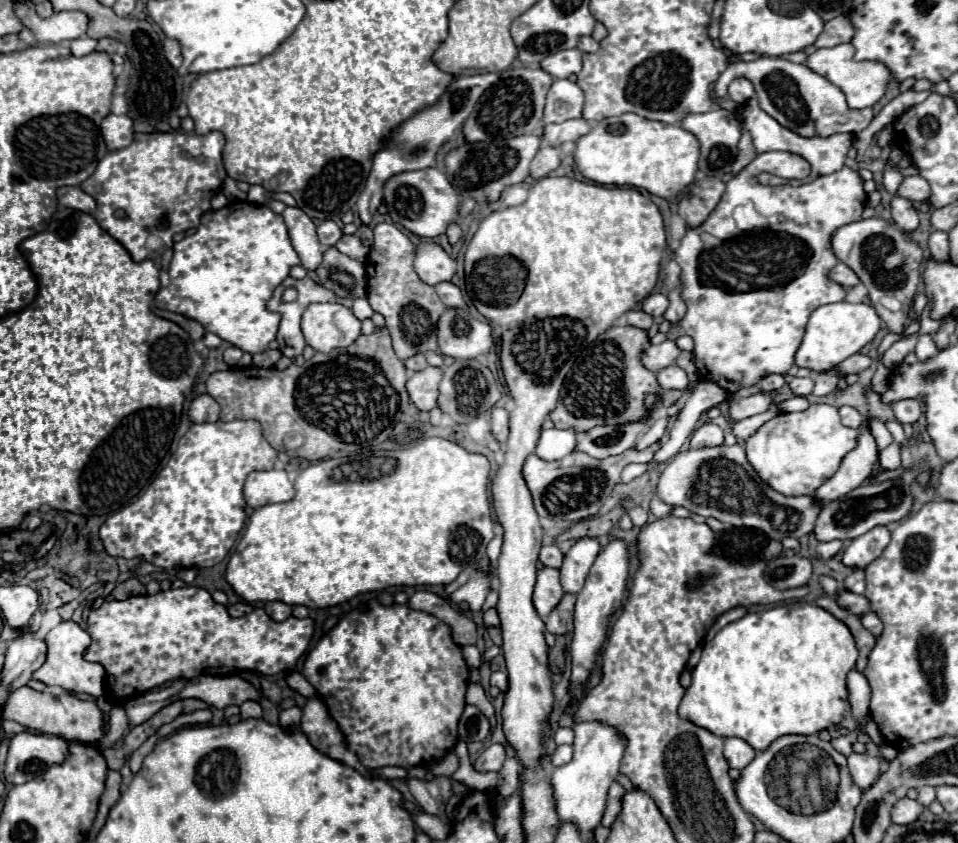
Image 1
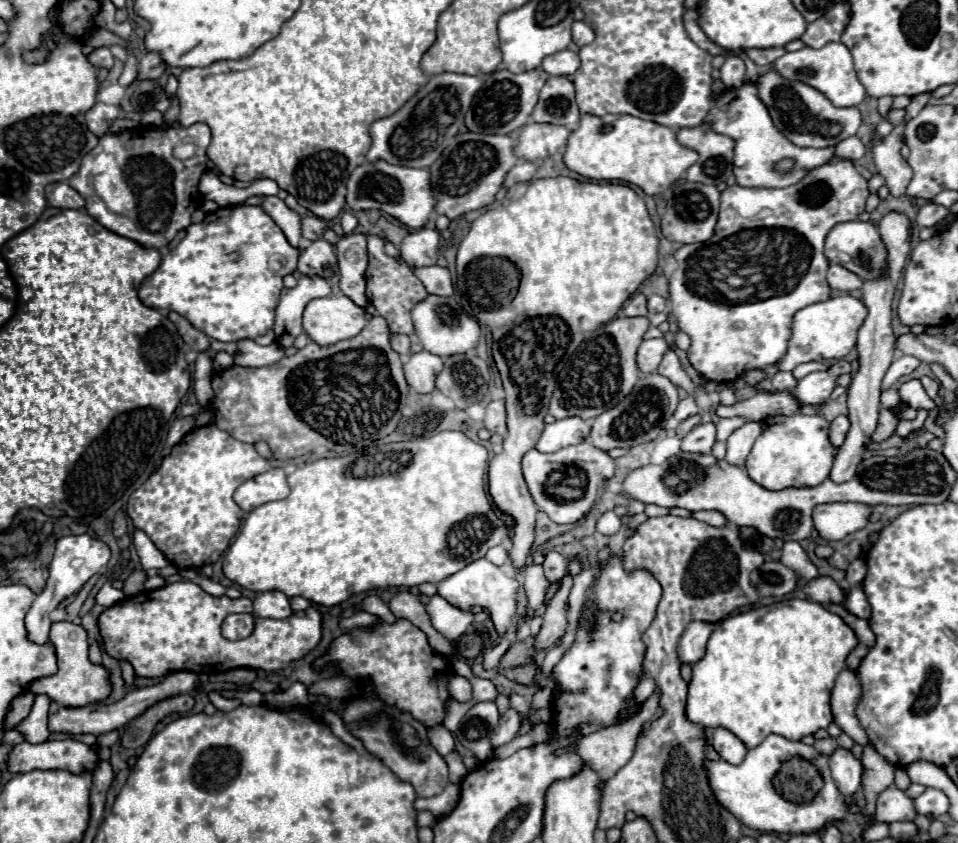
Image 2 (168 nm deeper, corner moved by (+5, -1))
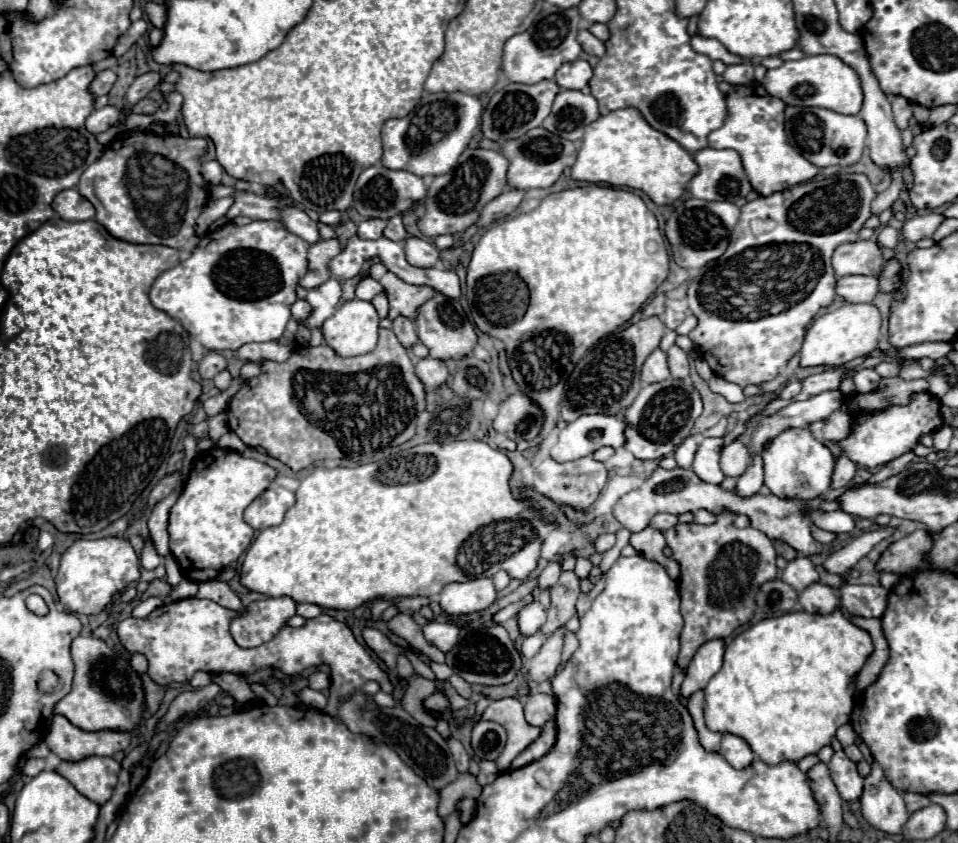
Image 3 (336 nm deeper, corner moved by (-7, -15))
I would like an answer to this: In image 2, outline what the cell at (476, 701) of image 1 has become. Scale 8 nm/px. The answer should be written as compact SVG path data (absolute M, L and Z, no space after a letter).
M454 675L448 689L450 689L450 695L452 695L454 701L458 701L458 703L468 703L468 701L472 701L472 685L470 685L468 679Z

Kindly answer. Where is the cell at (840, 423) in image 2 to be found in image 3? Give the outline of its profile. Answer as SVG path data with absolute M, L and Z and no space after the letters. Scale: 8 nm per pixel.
M840 455L840 459L836 461L836 467L834 467L834 475L832 475L832 489L844 489L852 483L852 477L856 473L856 465L846 457L846 455Z

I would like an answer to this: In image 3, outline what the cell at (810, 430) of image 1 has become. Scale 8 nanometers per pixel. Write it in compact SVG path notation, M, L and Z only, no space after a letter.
M792 429L778 435L764 449L762 461L764 461L764 485L780 499L810 501L830 489L834 457L830 449L806 429Z

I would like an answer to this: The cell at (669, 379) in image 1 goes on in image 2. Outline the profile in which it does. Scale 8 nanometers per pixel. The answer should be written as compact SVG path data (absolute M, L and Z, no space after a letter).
M668 351L668 353L664 355L664 359L662 359L660 367L658 367L658 373L664 375L664 377L668 377L674 385L678 385L678 387L684 389L684 391L692 391L692 389L694 389L692 379L690 379L690 377L686 375L686 371L682 369L680 359L678 359L678 355L676 355L674 351Z

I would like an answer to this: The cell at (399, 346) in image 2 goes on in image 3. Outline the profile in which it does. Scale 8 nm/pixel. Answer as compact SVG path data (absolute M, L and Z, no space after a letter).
M396 317L394 321L394 333L396 333L396 337L400 339L400 343L404 345L404 347L412 347L416 341L418 341L418 335L416 335L416 325L414 325L414 321L412 319L408 319L408 317Z

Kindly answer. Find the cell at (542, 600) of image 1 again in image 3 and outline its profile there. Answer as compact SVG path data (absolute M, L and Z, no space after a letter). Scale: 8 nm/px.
M550 561L550 563L542 569L542 573L538 575L540 587L542 587L542 589L544 589L544 587L554 587L556 581L558 581L558 577L560 577L560 573L562 573L560 563L558 563L558 561Z

